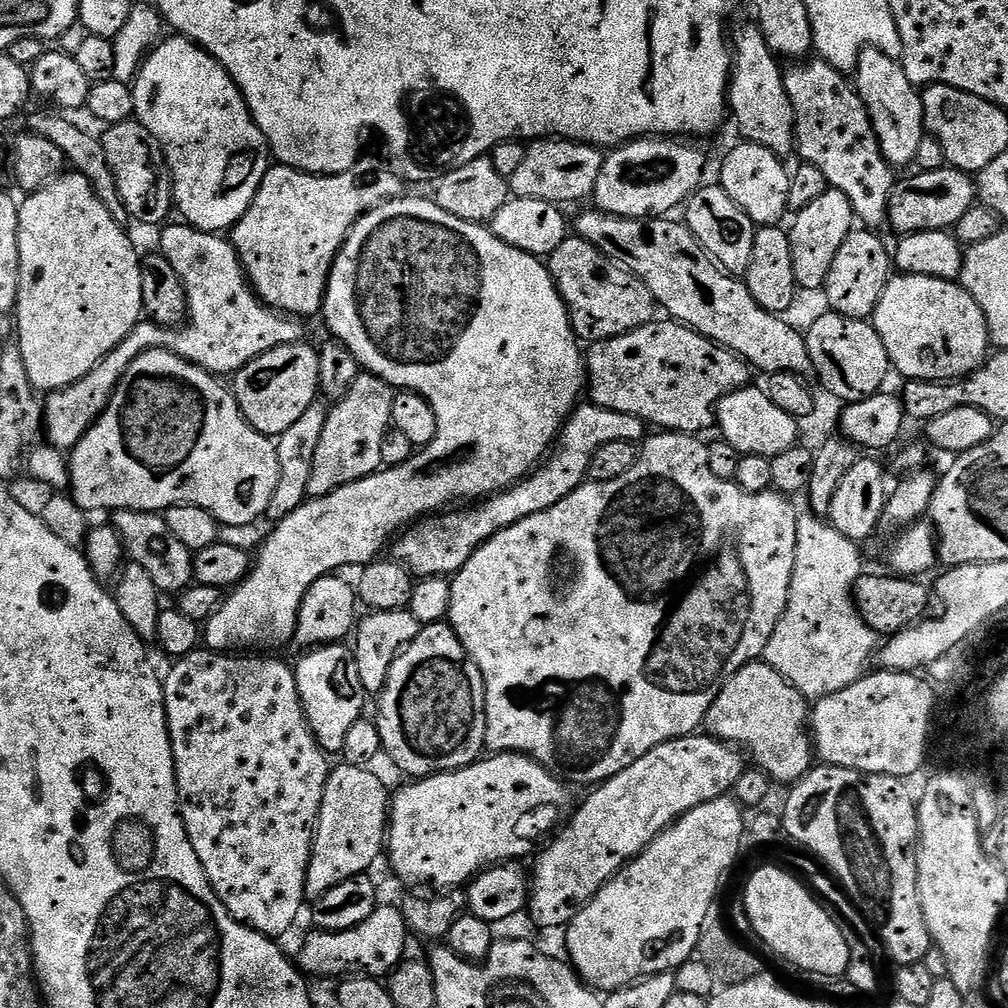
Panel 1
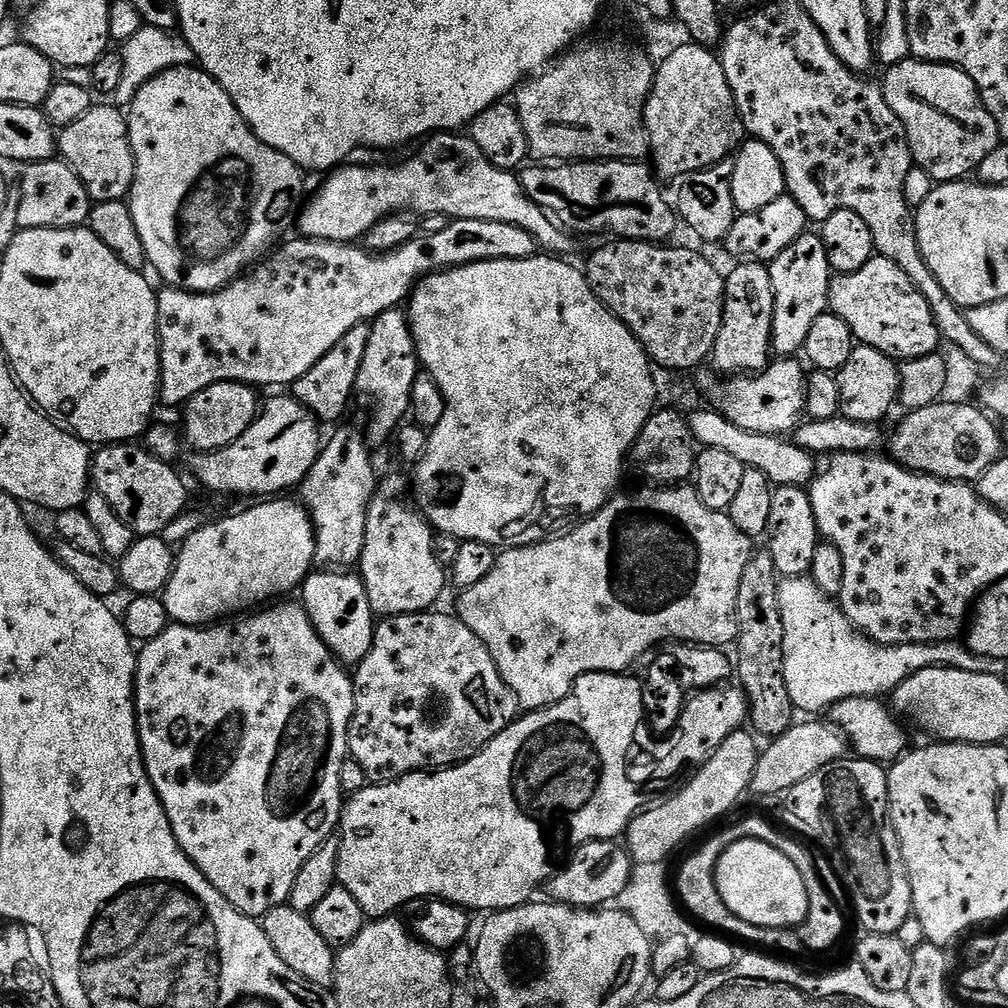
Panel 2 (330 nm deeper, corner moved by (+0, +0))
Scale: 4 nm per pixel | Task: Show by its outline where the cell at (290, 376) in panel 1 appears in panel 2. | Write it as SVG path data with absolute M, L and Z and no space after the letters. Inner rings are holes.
M218 382L214 386L206 386L198 394L194 394L183 405L184 436L188 444L200 454L216 452L219 448L230 446L246 434L246 430L256 421L258 415L258 400L256 404L257 389L251 384L238 382Z

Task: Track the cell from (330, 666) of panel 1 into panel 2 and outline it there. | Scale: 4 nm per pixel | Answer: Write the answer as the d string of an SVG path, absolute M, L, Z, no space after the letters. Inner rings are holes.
M316 570L304 579L303 592L306 614L332 655L345 666L360 664L372 645L377 621L359 575L352 570Z

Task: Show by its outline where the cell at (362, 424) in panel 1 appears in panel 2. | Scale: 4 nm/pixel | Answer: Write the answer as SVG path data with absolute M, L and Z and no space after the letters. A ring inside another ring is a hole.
M400 308L386 310L370 324L370 342L366 342L366 354L358 370L356 392L364 395L372 403L372 417L366 427L369 445L384 444L393 439L394 433L405 423L412 403L410 390L414 388L414 378L422 370L420 358L416 354L416 343L407 315Z

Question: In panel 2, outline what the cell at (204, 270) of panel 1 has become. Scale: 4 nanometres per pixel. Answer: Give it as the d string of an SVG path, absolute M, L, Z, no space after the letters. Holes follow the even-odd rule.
M452 220L446 226L446 230L428 235L417 234L414 239L400 245L393 252L379 254L366 252L363 247L357 246L355 243L339 244L329 240L295 239L290 241L289 244L281 243L275 251L259 261L251 271L216 292L188 292L184 288L171 286L164 286L159 289L156 305L158 306L158 330L160 331L160 394L158 400L161 405L177 404L177 406L183 406L188 403L191 396L206 390L206 386L214 386L218 382L226 382L227 380L253 386L261 386L260 384L291 386L295 380L302 378L302 374L306 374L306 370L310 370L310 366L314 366L314 362L318 362L318 358L322 358L322 354L326 354L326 350L331 350L341 340L342 334L346 334L346 330L350 330L359 324L368 324L386 310L400 308L409 299L416 281L421 276L427 276L430 272L443 272L446 268L457 268L463 264L482 262L483 260L525 260L537 255L538 252L536 239L530 234L526 234L526 230L522 230L518 226L510 226L506 222L494 222L493 220Z

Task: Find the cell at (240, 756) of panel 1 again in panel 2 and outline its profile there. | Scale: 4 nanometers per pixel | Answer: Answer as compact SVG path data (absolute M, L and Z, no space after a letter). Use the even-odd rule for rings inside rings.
M276 602L263 610L253 611L243 618L232 618L227 622L217 622L211 626L173 623L162 634L158 634L158 638L147 641L139 649L136 657L136 725L140 735L140 749L144 755L144 765L148 771L150 782L154 786L154 790L166 810L170 826L174 830L174 838L178 842L180 849L188 855L190 862L194 862L194 866L207 878L210 886L214 886L214 890L218 890L218 894L222 894L222 898L226 898L229 906L237 908L243 916L253 918L263 918L265 914L270 910L274 910L280 904L287 904L290 894L294 890L294 878L298 878L298 870L302 870L306 858L310 858L310 854L314 854L314 850L318 850L318 846L322 846L322 842L329 839L337 831L342 815L342 793L338 782L338 774L342 770L342 762L348 756L348 727L354 714L354 686L352 685L353 677L350 675L349 669L341 664L332 655L332 651L322 642L322 638L316 633L310 618L306 614L303 603L284 603L288 602Z

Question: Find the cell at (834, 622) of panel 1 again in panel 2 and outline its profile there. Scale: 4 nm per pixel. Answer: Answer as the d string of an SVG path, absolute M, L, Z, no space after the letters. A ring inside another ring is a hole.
M811 575L781 579L779 586L778 606L782 610L786 690L790 690L790 702L801 713L820 712L823 708L835 709L846 698L887 697L899 684L906 682L906 678L918 674L918 670L927 668L957 668L974 674L990 674L991 676L1000 676L1003 668L1006 668L1005 661L974 654L964 642L947 644L879 644L874 642L867 634L855 628L833 597L822 594L822 590L818 590Z

